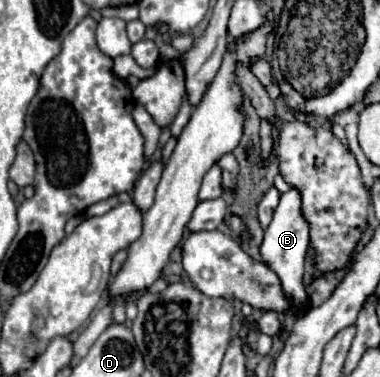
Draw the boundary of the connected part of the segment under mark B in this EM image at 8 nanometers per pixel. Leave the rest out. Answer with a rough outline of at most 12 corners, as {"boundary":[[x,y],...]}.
{"boundary":[[298,188],[282,194],[260,248],[292,304],[290,336],[308,294],[302,280],[310,224]]}

